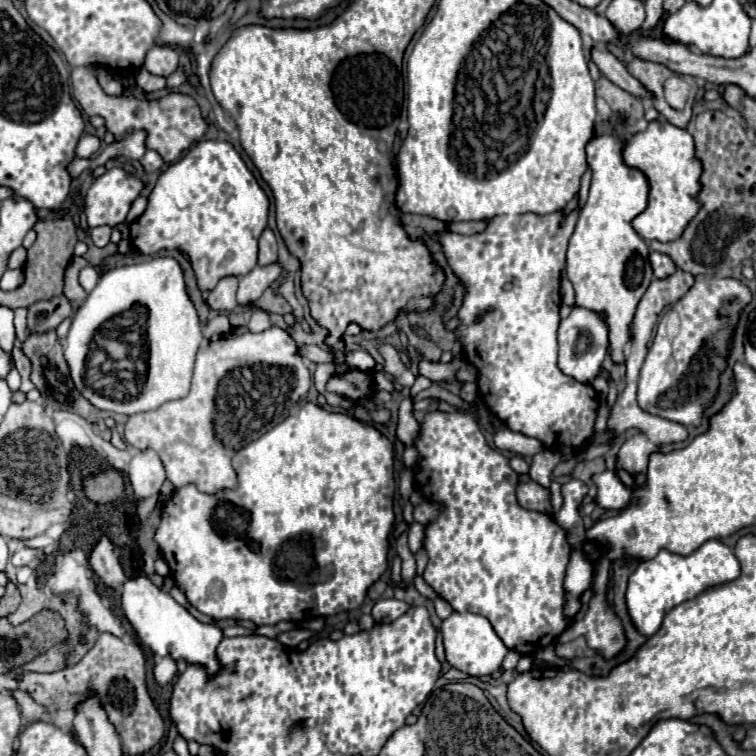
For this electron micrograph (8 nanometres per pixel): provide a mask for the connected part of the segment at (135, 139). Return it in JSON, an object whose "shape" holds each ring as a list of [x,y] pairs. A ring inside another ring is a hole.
{"shape":[[[134,132],[132,136],[124,138],[122,142],[112,142],[112,144],[106,146],[106,150],[94,160],[94,166],[106,164],[110,158],[116,158],[116,156],[124,156],[124,158],[128,158],[128,160],[138,160],[138,158],[142,158],[142,154],[146,152],[144,138],[146,138],[144,132]]]}

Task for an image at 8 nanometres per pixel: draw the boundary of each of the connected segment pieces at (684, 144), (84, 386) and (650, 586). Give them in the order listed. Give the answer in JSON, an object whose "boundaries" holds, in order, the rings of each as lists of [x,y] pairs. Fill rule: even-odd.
{"boundaries":[[[[658,118],[648,124],[644,132],[636,132],[624,144],[624,164],[640,170],[648,178],[650,194],[648,206],[640,212],[632,226],[644,240],[674,240],[682,234],[684,226],[700,208],[696,202],[696,194],[700,190],[700,164],[694,158],[694,140],[688,130],[672,126],[668,120]]],[[[156,256],[148,258],[148,262],[114,268],[100,278],[98,286],[88,294],[72,320],[72,328],[66,336],[64,356],[70,366],[72,380],[84,398],[88,398],[100,410],[132,416],[138,412],[154,410],[168,400],[178,400],[188,394],[194,356],[200,342],[200,320],[194,304],[186,294],[180,264],[172,256]],[[132,306],[144,306],[146,320],[142,326],[142,346],[136,348],[130,370],[90,372],[88,354],[98,328]]],[[[708,540],[688,556],[660,550],[656,558],[642,560],[628,578],[626,608],[628,608],[630,620],[642,636],[652,636],[660,628],[662,618],[670,608],[686,600],[692,600],[694,596],[698,596],[710,586],[730,582],[738,574],[740,574],[740,564],[732,548],[720,540]]]]}

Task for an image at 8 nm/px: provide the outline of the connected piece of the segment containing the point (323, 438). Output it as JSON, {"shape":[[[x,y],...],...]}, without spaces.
{"shape":[[[304,404],[296,414],[288,416],[284,422],[276,424],[272,430],[262,434],[258,440],[250,442],[242,450],[234,454],[234,470],[238,472],[238,488],[222,490],[218,494],[204,494],[196,486],[184,486],[174,492],[170,504],[162,510],[162,522],[156,532],[156,542],[160,546],[160,554],[168,562],[172,570],[172,578],[184,586],[184,594],[190,604],[210,618],[232,618],[232,620],[248,620],[256,626],[260,624],[278,624],[282,620],[290,622],[306,622],[314,616],[332,616],[342,610],[358,608],[368,588],[384,574],[388,568],[388,550],[390,540],[388,534],[394,522],[394,448],[392,442],[378,432],[374,426],[368,426],[348,414],[328,412],[318,404]]]}

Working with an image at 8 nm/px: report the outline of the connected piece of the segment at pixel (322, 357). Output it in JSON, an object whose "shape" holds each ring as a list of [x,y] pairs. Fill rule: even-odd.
{"shape":[[[298,346],[298,354],[310,362],[332,362],[332,354],[320,346]]]}

